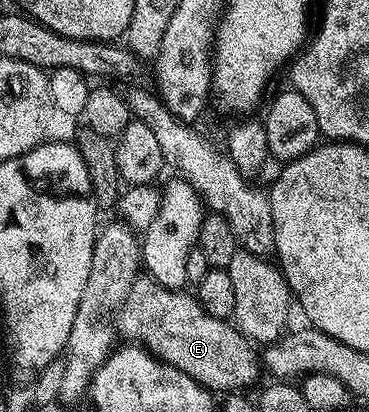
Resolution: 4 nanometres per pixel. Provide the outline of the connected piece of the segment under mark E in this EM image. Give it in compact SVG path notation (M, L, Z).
M146 275L132 282L113 320L115 332L127 340L124 342L142 347L164 365L172 365L198 385L210 389L212 394L235 395L247 391L243 389L249 388L261 374L261 357L256 346L231 321L209 315L198 296L190 297L183 289L158 285Z

